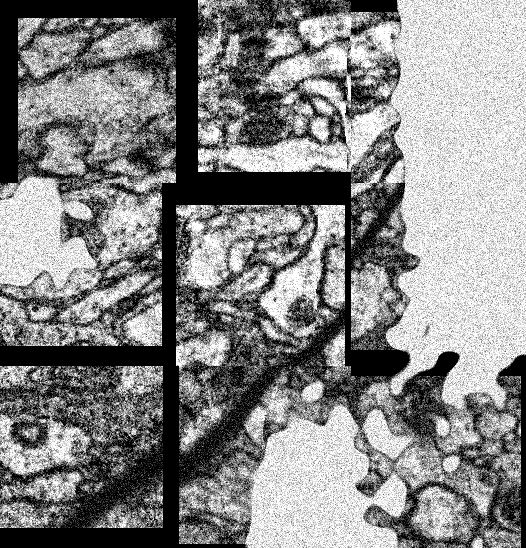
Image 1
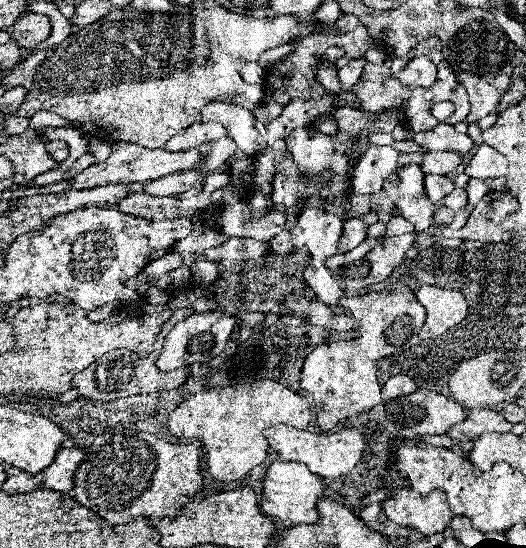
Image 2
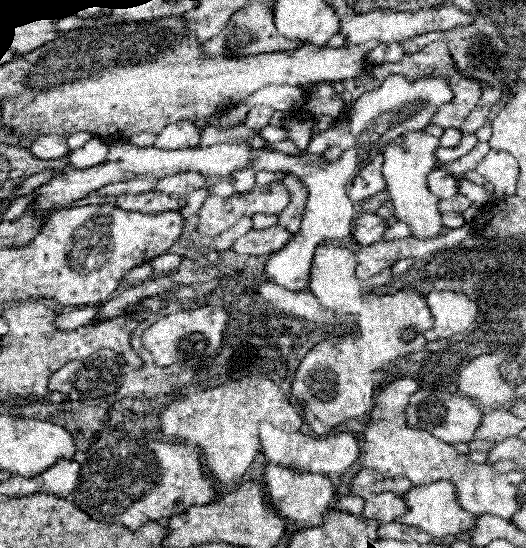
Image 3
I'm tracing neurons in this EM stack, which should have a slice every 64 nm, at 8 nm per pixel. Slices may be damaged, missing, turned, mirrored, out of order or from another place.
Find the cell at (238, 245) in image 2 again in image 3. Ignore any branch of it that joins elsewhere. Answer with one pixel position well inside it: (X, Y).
(257, 243)

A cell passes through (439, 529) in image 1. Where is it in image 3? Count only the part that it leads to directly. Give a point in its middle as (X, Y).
(435, 508)

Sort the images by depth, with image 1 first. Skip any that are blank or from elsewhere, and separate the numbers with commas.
1, 3, 2

